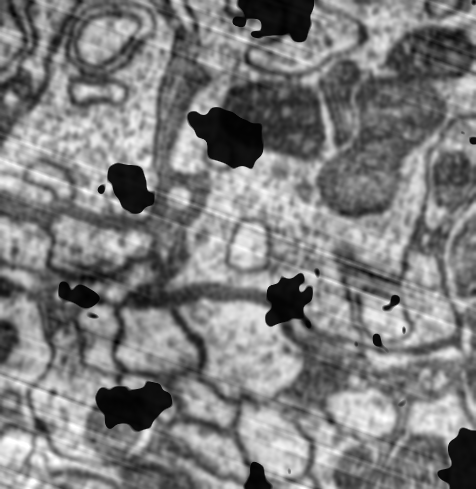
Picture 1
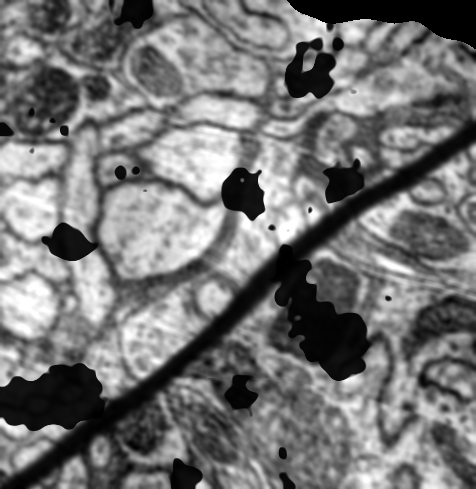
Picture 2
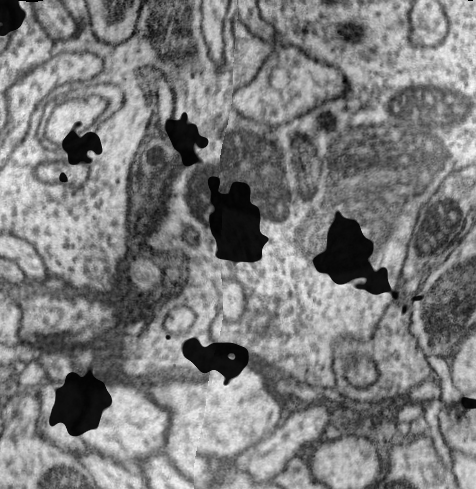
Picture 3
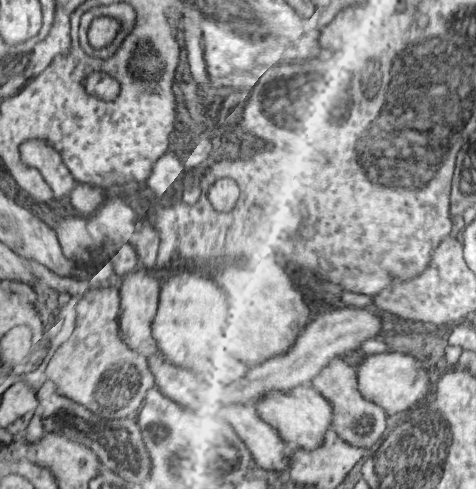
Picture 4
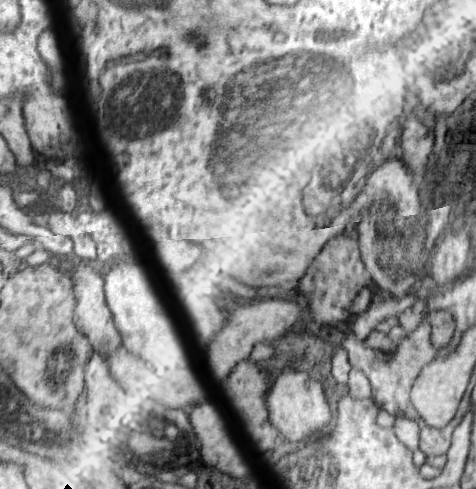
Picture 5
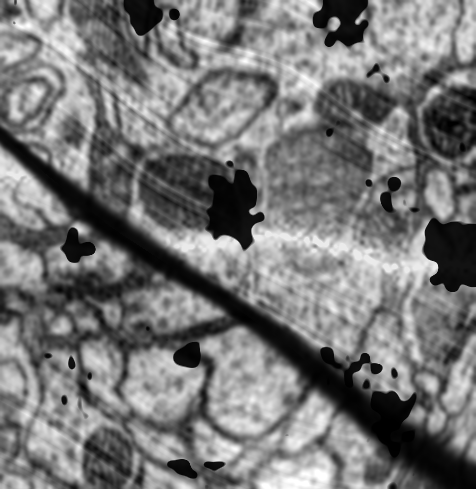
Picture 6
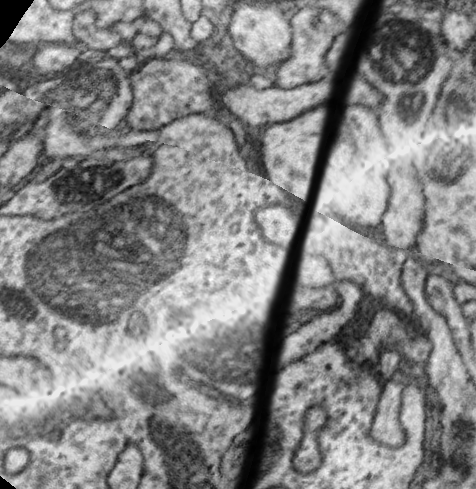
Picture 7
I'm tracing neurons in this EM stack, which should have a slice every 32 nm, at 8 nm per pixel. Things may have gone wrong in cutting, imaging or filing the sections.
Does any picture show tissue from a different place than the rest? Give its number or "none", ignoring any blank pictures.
none

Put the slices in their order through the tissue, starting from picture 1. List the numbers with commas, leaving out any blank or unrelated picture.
1, 3, 6, 4, 2, 7, 5

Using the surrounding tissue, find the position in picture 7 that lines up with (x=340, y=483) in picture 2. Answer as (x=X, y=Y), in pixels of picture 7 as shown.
(x=48, y=306)

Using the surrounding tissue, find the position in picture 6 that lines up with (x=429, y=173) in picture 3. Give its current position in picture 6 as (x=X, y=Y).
(x=354, y=184)

